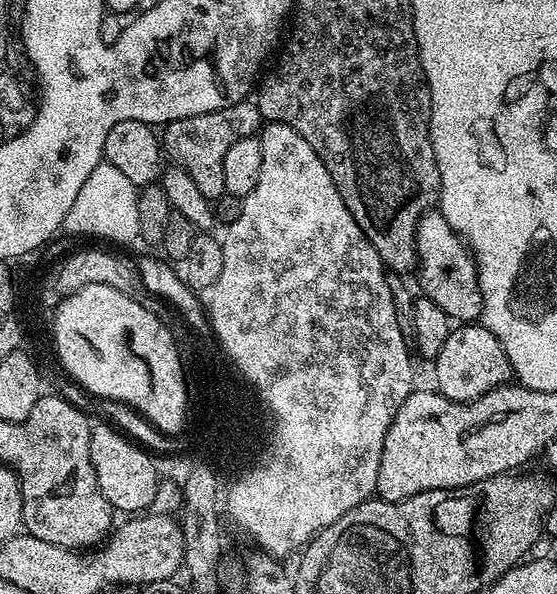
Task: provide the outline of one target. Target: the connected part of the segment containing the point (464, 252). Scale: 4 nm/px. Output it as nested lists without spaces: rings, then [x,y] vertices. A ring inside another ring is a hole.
[[[432,208],[423,215],[415,233],[415,257],[422,297],[433,300],[452,320],[459,324],[471,324],[482,319],[483,301],[479,291],[479,272],[474,257],[464,239],[449,228],[449,220]]]

